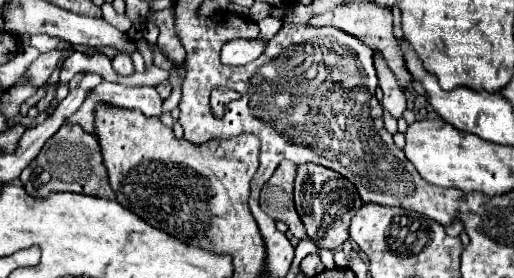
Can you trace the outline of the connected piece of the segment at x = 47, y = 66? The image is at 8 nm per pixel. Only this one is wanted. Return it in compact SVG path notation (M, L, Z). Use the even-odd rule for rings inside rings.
M68 46L68 48L64 48L64 50L56 48L56 50L50 50L50 52L46 52L46 54L40 54L40 56L30 64L30 68L24 72L24 76L20 78L20 82L24 82L26 78L30 78L30 80L34 82L34 86L40 88L40 86L50 78L50 74L58 68L60 60L72 56L72 52L76 52L74 46Z

